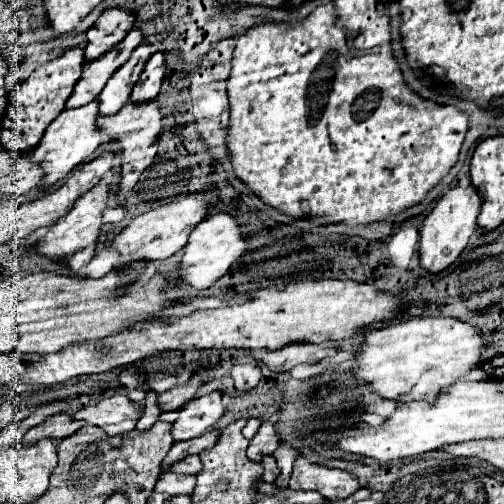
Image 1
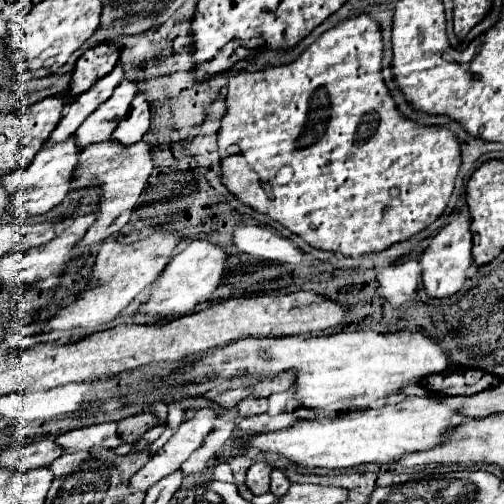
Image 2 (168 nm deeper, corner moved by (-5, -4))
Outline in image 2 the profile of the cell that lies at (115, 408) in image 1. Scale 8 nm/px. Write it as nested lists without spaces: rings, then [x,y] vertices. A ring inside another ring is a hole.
[[[101,423],[101,425],[91,425],[91,427],[81,427],[73,429],[69,433],[57,435],[55,443],[65,449],[67,453],[77,453],[77,451],[87,451],[91,447],[117,447],[121,445],[121,437],[115,433],[117,423]]]

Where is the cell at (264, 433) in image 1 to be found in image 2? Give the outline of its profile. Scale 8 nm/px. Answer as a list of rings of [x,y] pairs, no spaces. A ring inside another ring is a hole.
[[[255,463],[249,467],[245,485],[253,491],[253,495],[261,495],[269,491],[269,475],[271,475],[271,465],[269,463]]]

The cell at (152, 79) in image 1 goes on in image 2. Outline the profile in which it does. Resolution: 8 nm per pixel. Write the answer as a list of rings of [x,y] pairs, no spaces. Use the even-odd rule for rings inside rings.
[[[137,95],[131,101],[131,111],[119,121],[111,139],[121,145],[135,145],[147,133],[149,121],[151,121],[149,103],[145,101],[145,95]]]

